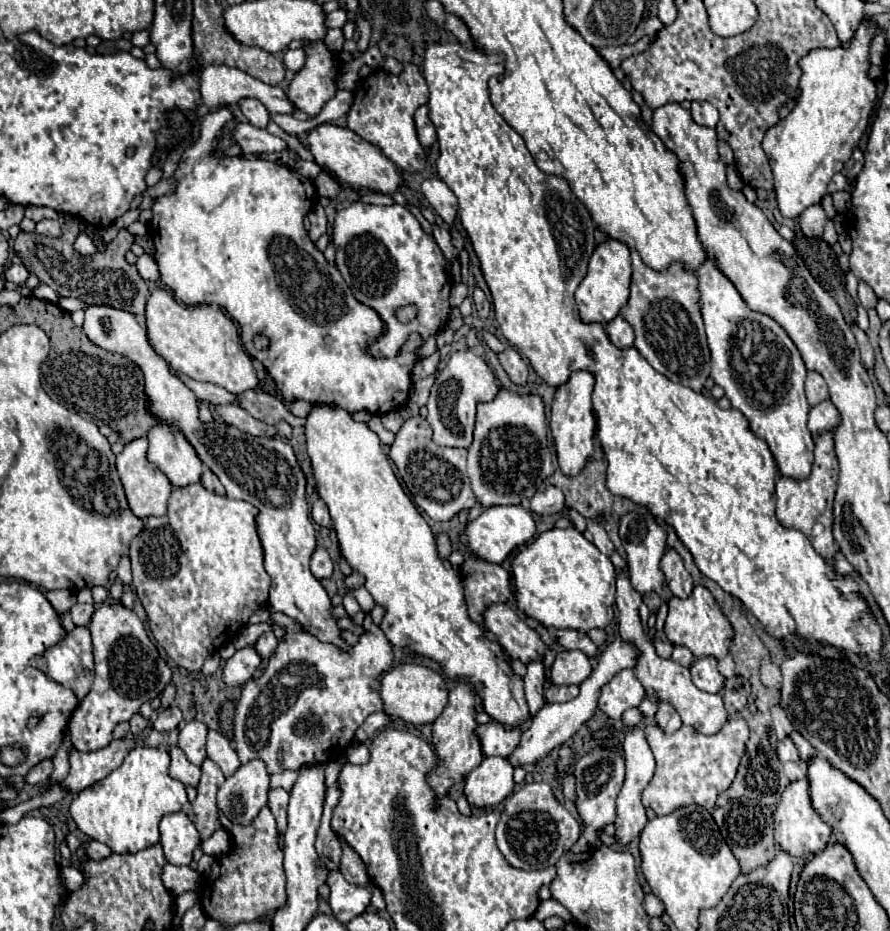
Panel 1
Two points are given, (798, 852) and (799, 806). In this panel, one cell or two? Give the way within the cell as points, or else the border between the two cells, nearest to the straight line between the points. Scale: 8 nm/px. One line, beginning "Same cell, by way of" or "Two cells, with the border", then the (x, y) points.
Same cell, by way of (805, 814)

